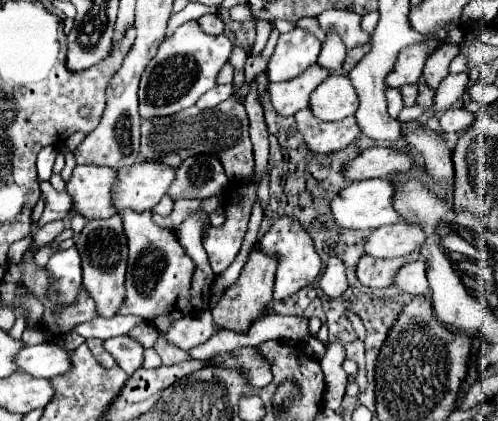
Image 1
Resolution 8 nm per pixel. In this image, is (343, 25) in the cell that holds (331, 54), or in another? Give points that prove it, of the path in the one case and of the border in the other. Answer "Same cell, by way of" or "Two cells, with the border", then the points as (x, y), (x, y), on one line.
Two cells, with the border (327, 32), (334, 32), (335, 34), (338, 34), (342, 38), (345, 47), (347, 47), (347, 50)

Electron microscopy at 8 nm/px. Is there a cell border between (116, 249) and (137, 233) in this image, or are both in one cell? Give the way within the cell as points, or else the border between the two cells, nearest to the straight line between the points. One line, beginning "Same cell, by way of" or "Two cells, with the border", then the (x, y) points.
Two cells, with the border (117, 314), (124, 302), (125, 276), (129, 257), (127, 237), (121, 214)

